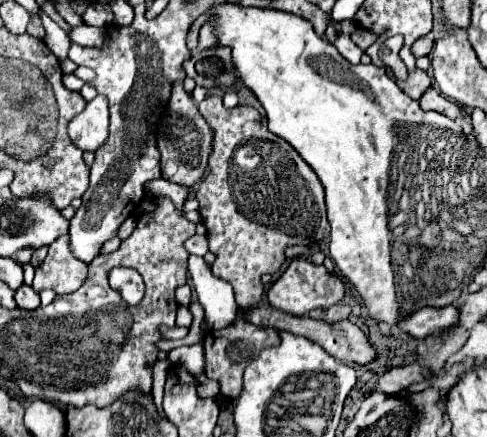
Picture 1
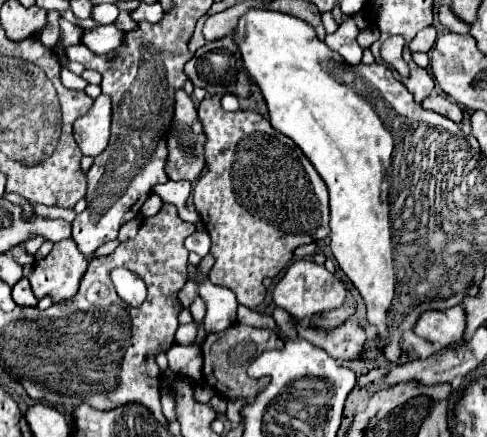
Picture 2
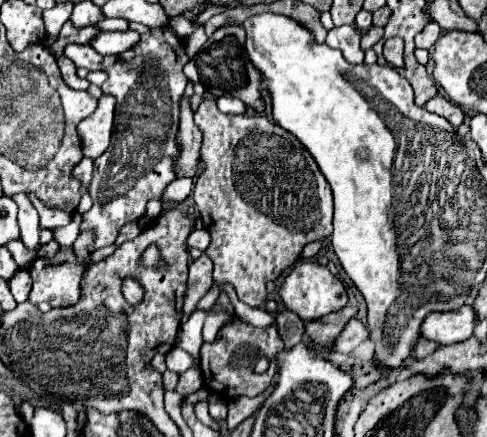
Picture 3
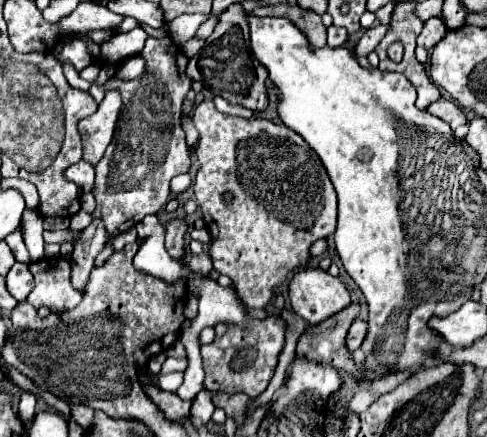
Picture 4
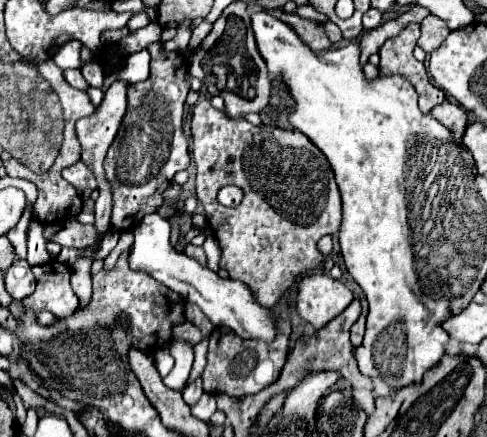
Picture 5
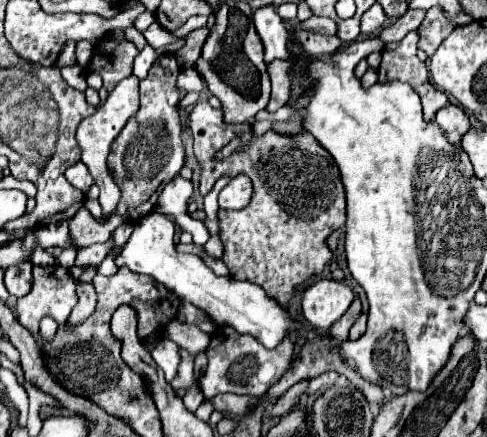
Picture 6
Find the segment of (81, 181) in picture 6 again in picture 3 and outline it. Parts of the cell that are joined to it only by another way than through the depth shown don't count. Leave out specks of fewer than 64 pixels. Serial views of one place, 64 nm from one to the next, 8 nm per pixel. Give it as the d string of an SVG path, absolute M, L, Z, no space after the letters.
M82 158L76 166L74 166L74 170L72 170L72 176L76 178L76 180L80 180L80 184L82 184L82 190L88 190L88 186L90 186L90 182L92 182L92 160L88 160L88 158Z

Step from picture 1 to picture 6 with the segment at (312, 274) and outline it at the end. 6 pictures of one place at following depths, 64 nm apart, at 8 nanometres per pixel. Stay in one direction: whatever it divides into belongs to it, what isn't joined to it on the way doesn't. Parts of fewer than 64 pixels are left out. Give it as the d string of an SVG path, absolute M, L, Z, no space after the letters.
M320 280L306 288L302 296L302 314L308 324L326 334L334 322L344 316L354 300L352 290L336 280Z

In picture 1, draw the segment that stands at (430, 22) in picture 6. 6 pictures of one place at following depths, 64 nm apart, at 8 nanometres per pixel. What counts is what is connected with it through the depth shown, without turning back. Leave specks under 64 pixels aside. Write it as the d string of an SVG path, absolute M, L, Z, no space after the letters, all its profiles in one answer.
M426 34L426 36L420 36L414 44L412 44L412 54L418 58L418 56L428 56L432 52L432 46L434 46L434 34Z

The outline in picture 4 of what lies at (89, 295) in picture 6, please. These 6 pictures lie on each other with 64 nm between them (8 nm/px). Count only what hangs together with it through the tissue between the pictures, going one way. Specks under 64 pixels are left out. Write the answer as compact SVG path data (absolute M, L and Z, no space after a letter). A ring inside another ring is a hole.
M108 90L104 100L100 102L98 110L78 122L78 132L82 136L84 158L88 164L96 166L104 156L108 144L112 142L116 122L122 108L122 96L118 90ZM96 218L88 228L84 228L82 238L74 246L72 254L72 286L84 294L90 270L94 266L94 258L106 246L106 228L104 220Z

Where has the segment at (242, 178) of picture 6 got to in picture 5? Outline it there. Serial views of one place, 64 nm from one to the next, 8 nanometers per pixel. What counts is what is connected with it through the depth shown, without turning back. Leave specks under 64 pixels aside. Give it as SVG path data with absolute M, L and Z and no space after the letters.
M230 184L230 186L224 186L220 192L218 192L218 202L222 206L238 206L244 198L244 190Z

